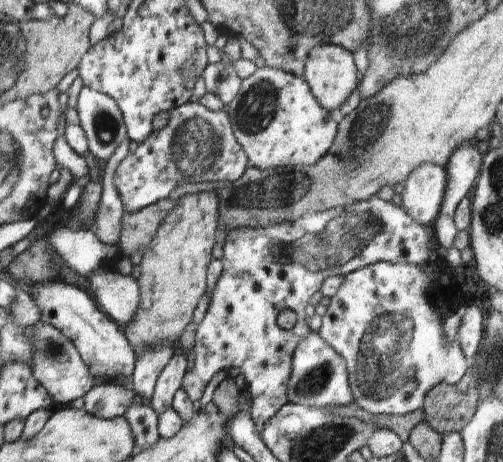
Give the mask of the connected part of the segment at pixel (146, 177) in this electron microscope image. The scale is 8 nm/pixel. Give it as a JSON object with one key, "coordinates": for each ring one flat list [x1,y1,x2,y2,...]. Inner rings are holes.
{"coordinates":[[186,101,170,113,164,128,138,144,116,168,116,190,125,212,138,212,156,200,168,199,179,183,202,181,235,182,248,167,242,146,236,141,228,114,212,112,202,104]]}

